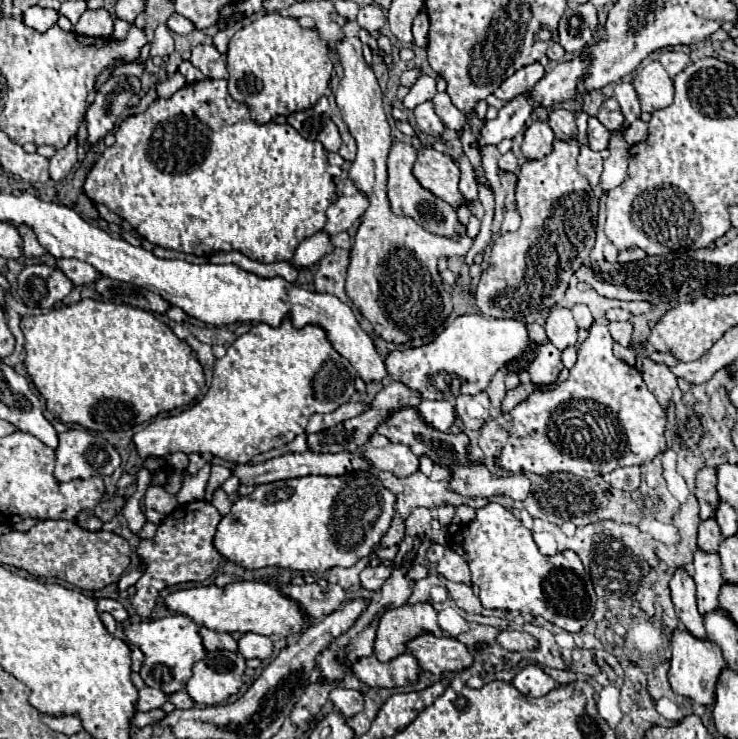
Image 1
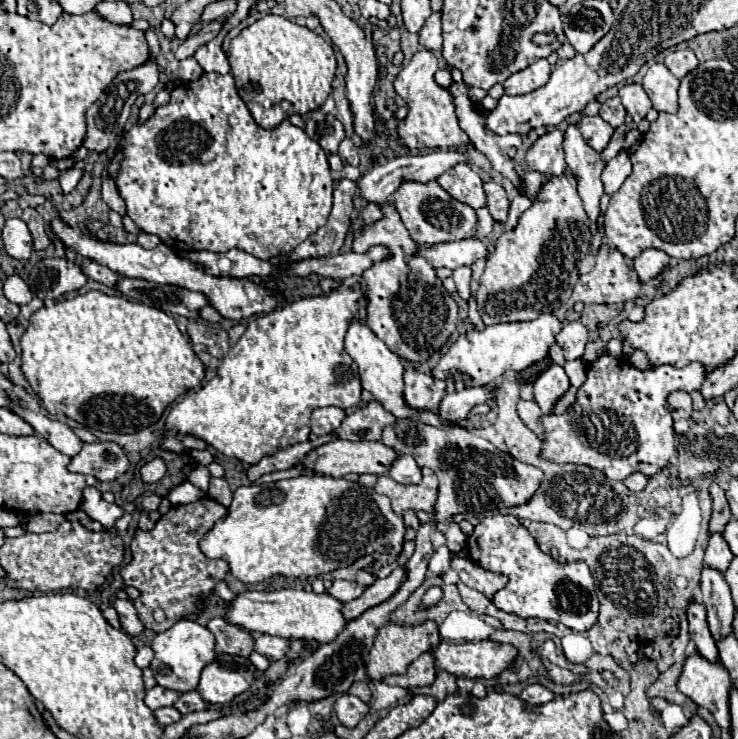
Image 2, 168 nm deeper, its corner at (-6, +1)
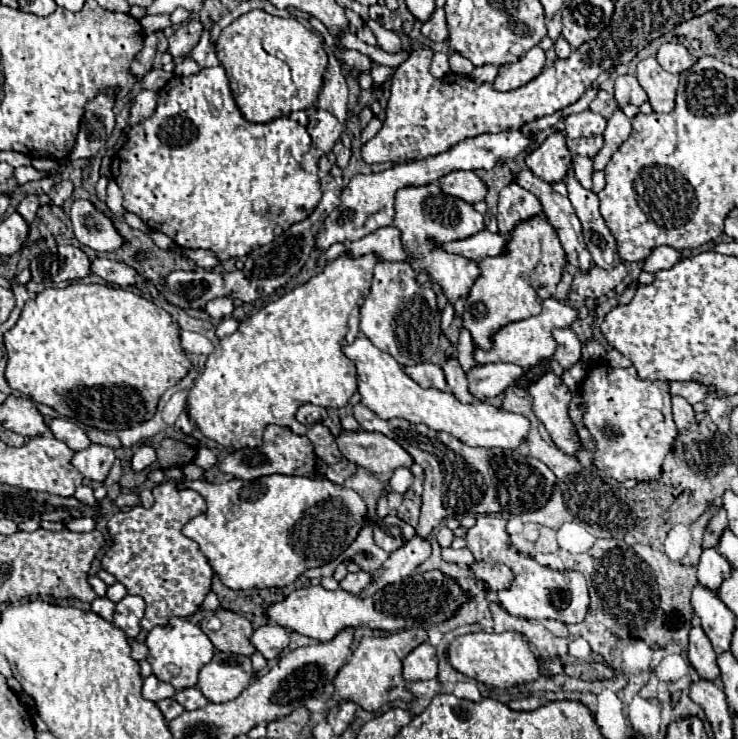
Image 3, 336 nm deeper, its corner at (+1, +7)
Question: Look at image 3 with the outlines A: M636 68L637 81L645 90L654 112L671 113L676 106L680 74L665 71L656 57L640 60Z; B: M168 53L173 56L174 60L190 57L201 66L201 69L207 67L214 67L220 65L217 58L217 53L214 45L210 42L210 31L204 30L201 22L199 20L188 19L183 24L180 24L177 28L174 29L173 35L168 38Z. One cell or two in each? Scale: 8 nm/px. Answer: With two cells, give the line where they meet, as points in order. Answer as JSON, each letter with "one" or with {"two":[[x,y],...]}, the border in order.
{"A":"one","B":{"two":[[204,30],[198,42],[189,52],[190,56]]}}

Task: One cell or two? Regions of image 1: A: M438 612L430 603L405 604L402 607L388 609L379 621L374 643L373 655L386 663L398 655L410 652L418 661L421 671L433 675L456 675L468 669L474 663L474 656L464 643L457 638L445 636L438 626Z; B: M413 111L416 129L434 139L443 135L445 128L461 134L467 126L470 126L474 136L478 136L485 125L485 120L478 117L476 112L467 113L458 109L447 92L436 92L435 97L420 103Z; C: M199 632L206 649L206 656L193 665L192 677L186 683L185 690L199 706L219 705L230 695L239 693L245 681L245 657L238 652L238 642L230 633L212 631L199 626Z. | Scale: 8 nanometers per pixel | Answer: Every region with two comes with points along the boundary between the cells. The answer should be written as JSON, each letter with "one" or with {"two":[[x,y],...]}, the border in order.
{"A":{"two":[[444,636],[435,636],[431,632],[422,632],[406,644],[408,651]]},"B":{"two":[[432,100],[435,114],[445,127]]},"C":{"two":[[206,652],[219,649],[237,652]]}}

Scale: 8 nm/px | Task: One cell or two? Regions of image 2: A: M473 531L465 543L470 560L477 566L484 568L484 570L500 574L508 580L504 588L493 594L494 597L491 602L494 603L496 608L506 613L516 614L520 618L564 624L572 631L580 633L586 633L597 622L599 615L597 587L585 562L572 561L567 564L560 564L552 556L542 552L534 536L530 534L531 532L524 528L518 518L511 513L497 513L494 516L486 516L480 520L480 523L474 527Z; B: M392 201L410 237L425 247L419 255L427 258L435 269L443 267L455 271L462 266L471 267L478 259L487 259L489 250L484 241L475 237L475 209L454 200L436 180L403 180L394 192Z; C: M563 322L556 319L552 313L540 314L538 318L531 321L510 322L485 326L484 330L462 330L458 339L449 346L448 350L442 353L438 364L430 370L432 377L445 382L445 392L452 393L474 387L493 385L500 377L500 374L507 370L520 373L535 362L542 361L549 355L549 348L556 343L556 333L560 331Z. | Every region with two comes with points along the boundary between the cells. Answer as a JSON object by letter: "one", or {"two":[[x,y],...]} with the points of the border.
{"A":"one","B":{"two":[[474,237],[428,244],[425,247]]},"C":"one"}

